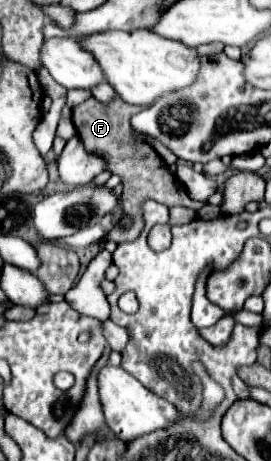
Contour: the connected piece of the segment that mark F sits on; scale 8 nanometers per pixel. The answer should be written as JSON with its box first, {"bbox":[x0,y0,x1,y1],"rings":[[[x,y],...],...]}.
{"bbox":[72,98,204,242],"rings":[[[90,98],[86,102],[82,102],[80,106],[72,108],[72,122],[76,126],[76,132],[80,136],[80,140],[84,142],[86,150],[104,158],[108,162],[108,170],[112,174],[118,174],[122,180],[122,196],[120,196],[120,206],[124,216],[128,216],[132,220],[132,224],[128,228],[124,228],[120,222],[108,232],[108,240],[114,242],[124,242],[124,240],[134,240],[138,238],[140,230],[142,230],[142,218],[140,218],[140,202],[146,198],[154,198],[160,204],[166,204],[168,208],[172,206],[186,206],[192,210],[200,210],[204,206],[204,202],[196,202],[188,196],[188,192],[184,190],[184,184],[170,172],[170,168],[166,166],[166,162],[158,156],[158,152],[144,142],[138,142],[132,136],[132,126],[130,126],[130,116],[136,114],[138,110],[142,110],[140,106],[130,106],[122,100],[114,102],[114,104],[100,104],[96,98]]]}

